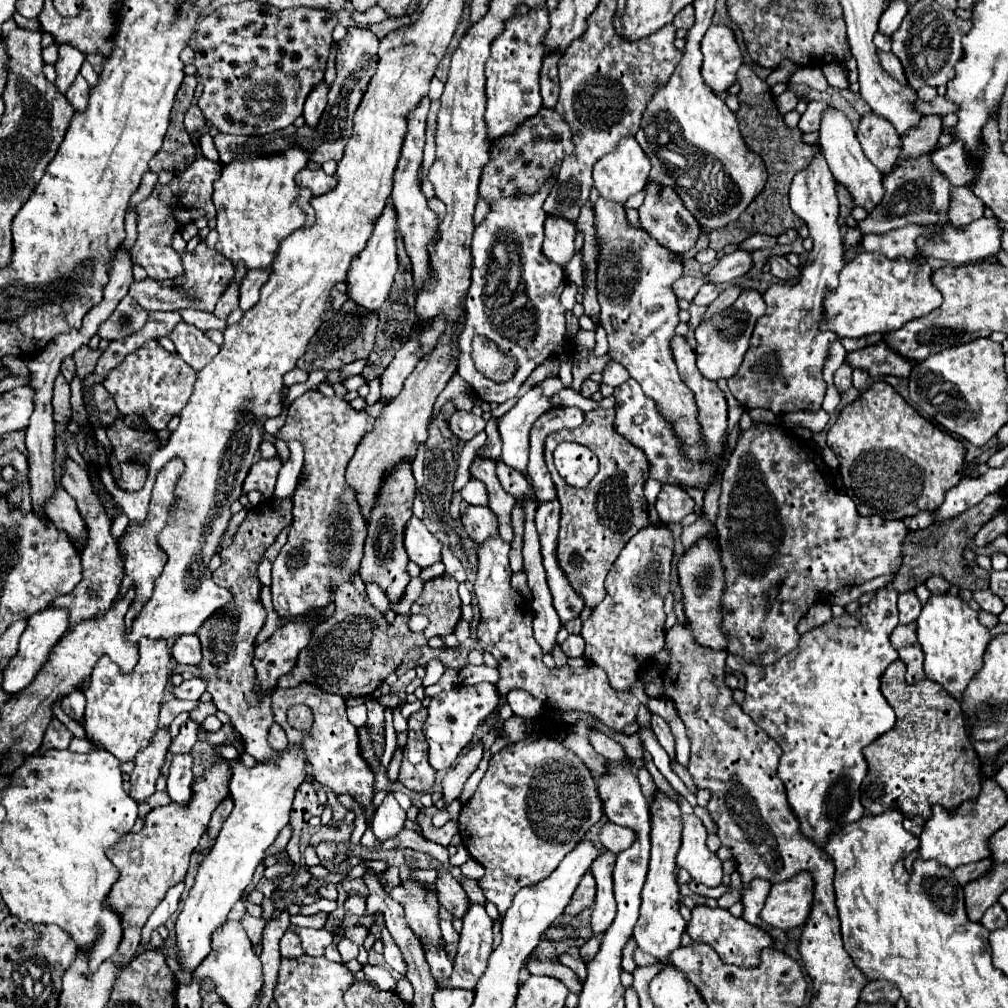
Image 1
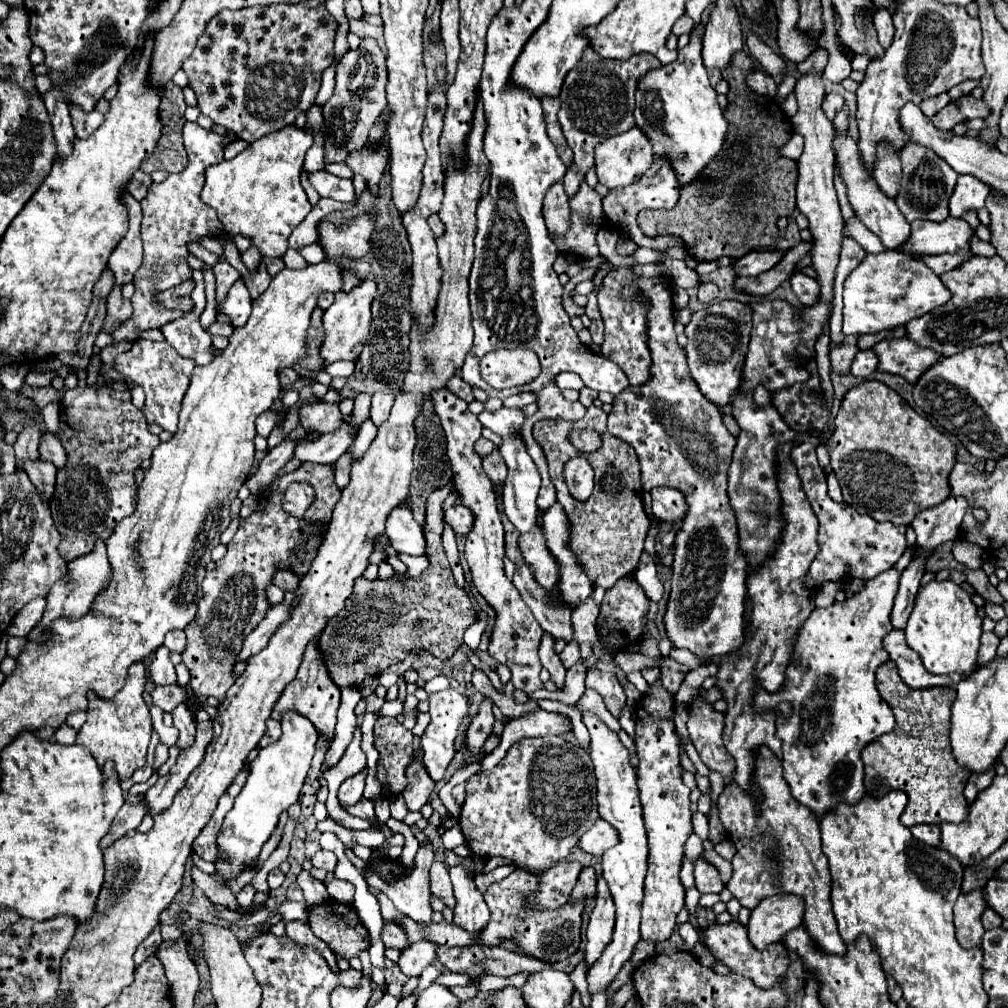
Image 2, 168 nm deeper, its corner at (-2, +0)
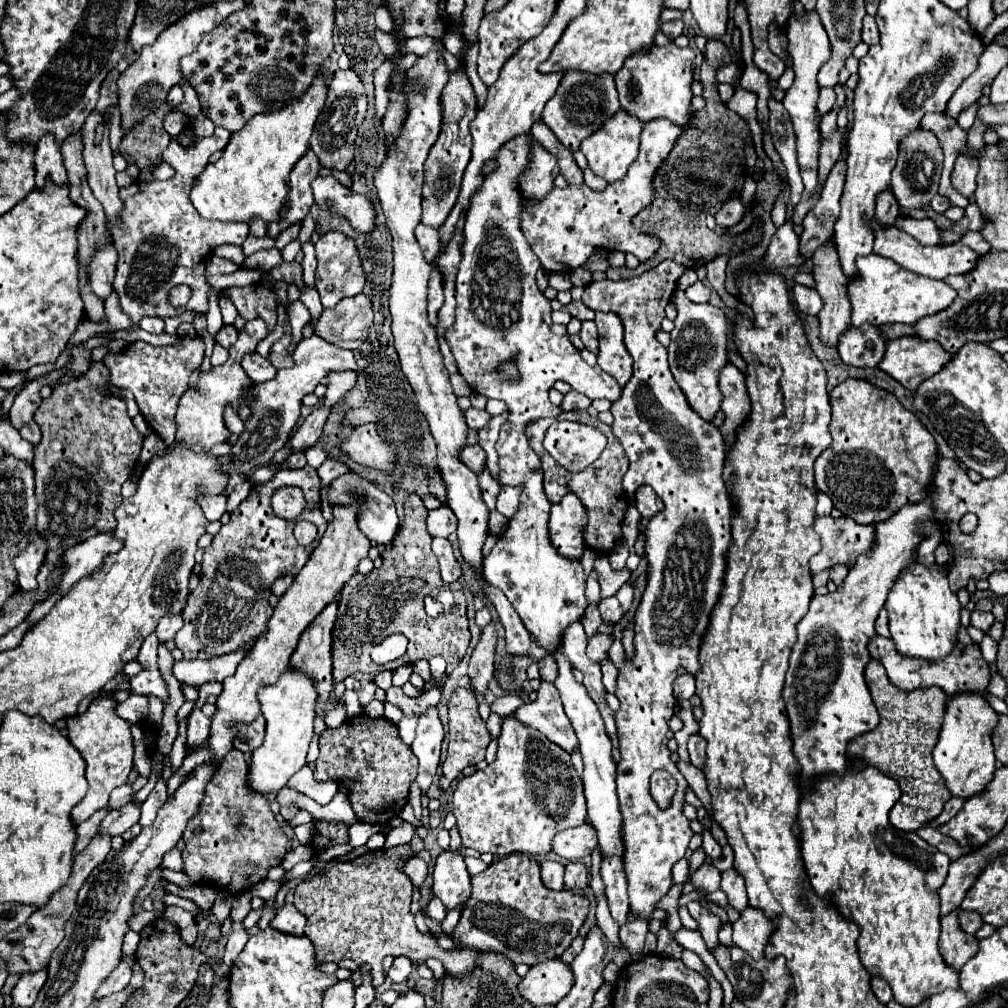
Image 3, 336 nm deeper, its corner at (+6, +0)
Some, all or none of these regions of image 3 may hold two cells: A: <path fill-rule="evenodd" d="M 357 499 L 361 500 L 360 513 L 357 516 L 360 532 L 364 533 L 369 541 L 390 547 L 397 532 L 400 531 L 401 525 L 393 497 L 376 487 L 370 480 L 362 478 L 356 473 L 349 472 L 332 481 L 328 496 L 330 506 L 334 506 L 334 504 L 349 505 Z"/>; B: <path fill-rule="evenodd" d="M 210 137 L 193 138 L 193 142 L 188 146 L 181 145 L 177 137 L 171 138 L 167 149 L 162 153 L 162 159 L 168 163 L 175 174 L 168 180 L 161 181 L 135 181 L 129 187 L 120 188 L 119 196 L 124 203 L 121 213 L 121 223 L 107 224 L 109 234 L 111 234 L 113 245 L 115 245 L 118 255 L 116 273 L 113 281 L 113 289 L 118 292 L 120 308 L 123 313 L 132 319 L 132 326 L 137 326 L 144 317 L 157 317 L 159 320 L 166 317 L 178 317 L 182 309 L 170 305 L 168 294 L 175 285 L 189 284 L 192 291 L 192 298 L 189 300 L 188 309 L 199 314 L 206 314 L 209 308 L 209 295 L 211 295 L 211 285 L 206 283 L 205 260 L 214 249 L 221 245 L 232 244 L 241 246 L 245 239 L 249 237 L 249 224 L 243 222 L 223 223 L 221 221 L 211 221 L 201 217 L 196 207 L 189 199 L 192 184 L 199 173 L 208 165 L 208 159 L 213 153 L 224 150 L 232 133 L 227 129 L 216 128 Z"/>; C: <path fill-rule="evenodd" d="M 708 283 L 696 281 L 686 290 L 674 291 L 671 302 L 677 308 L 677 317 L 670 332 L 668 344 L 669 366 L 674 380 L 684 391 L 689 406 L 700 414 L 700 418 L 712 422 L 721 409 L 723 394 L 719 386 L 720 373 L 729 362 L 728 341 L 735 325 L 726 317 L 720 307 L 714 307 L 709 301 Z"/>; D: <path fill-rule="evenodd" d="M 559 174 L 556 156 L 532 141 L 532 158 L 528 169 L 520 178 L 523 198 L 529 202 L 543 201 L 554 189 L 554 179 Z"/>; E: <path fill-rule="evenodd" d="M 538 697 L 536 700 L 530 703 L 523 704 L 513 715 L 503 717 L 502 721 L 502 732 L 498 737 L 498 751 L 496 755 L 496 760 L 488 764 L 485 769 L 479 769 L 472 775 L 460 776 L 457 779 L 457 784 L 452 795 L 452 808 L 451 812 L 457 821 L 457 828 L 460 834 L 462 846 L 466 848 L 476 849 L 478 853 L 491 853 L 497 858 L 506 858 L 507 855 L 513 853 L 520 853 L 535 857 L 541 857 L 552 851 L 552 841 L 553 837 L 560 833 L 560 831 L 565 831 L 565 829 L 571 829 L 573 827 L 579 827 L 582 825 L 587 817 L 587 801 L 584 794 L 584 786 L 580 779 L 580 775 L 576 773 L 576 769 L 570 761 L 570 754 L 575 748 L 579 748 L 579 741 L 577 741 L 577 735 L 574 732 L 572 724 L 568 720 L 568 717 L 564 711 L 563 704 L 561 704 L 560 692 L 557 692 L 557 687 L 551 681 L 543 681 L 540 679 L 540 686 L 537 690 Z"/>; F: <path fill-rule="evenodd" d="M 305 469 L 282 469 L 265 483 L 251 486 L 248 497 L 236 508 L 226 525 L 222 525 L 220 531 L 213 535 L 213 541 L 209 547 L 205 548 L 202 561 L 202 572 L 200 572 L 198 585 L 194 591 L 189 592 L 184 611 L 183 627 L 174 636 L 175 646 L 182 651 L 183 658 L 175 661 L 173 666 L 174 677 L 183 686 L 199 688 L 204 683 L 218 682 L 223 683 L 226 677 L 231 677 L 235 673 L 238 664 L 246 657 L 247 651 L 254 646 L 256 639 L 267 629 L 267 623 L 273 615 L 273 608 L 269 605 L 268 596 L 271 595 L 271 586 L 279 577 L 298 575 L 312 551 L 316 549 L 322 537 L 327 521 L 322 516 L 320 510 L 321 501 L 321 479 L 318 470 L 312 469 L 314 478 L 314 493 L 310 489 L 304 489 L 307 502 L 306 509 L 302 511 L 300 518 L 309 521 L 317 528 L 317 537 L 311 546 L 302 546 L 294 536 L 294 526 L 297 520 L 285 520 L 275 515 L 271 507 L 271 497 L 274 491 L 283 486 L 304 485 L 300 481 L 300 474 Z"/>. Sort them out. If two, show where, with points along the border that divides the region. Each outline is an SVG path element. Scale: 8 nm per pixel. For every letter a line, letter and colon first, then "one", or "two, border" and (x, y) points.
A: one
B: one
C: two, border (685, 290), (685, 295), (693, 302), (708, 303)
D: one
E: two, border (512, 715), (524, 725), (539, 730), (555, 744), (570, 753)
F: two, border (249, 647), (247, 645), (239, 646), (232, 652), (214, 655), (206, 659), (183, 658)

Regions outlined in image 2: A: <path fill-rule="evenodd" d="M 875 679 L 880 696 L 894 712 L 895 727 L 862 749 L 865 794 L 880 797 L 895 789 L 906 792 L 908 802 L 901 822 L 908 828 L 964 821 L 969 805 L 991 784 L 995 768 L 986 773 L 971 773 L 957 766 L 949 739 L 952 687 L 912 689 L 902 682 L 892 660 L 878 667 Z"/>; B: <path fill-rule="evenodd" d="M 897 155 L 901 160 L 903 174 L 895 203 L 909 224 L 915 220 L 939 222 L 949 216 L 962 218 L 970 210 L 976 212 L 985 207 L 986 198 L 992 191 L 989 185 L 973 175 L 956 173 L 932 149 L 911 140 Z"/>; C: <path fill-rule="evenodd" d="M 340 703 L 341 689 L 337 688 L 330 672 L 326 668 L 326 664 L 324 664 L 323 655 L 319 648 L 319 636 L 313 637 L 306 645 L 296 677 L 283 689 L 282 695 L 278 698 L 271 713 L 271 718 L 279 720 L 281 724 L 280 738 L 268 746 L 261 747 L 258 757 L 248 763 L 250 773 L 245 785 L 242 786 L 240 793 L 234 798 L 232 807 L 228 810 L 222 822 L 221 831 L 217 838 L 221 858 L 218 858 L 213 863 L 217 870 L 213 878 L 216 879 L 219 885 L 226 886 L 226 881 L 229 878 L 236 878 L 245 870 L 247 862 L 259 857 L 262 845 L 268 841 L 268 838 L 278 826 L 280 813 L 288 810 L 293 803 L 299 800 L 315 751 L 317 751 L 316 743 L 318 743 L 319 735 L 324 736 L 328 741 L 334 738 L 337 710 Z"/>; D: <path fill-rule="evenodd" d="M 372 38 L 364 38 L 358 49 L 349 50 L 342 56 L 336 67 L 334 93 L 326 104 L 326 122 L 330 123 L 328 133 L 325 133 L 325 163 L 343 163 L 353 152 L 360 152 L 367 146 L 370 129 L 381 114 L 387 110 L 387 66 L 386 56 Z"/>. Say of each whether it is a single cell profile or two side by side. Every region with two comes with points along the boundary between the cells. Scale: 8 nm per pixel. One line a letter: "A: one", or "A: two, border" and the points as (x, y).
A: two, border (971, 773), (962, 792), (968, 806)
B: two, border (959, 174), (947, 204), (950, 215)
C: two, border (279, 720), (279, 716), (286, 709), (295, 709), (305, 716), (320, 734)
D: one

